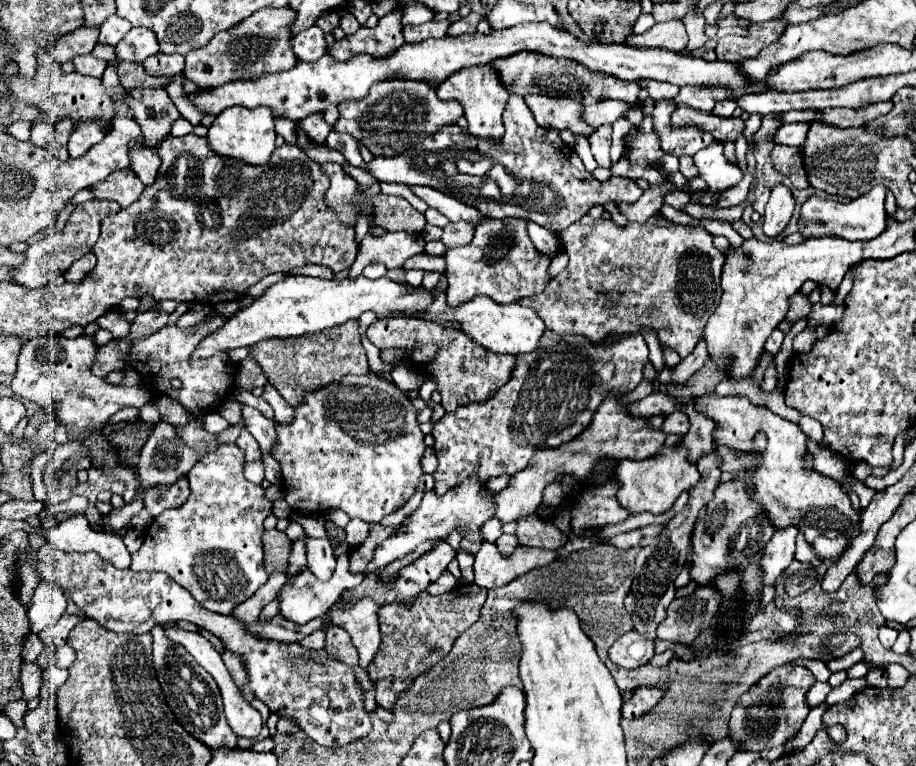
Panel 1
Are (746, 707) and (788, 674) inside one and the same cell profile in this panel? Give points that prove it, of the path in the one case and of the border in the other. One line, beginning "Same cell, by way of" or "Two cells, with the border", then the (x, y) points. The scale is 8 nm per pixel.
Same cell, by way of (769, 698)

